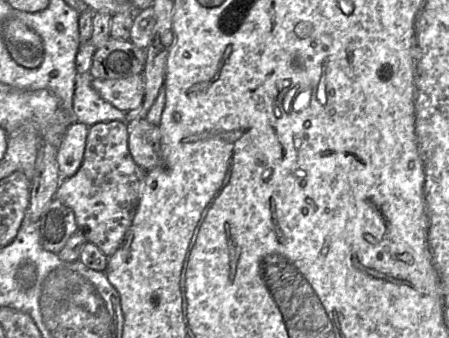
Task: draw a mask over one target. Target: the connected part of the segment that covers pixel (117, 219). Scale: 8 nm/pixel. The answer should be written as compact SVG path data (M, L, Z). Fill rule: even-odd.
M109 121L89 127L82 164L68 179L62 179L55 198L70 207L79 230L108 258L130 228L144 186L146 172L133 160L128 148L127 123Z

